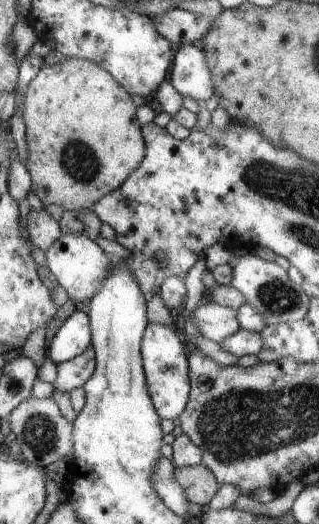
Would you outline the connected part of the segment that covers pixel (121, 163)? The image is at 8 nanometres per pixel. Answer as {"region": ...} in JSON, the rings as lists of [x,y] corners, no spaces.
{"region":[[[68,58],[52,66],[45,64],[25,92],[23,119],[28,145],[25,166],[31,175],[31,190],[44,206],[56,203],[64,210],[90,210],[99,199],[118,189],[141,164],[145,141],[135,114],[137,105],[102,66],[82,58]]]}

